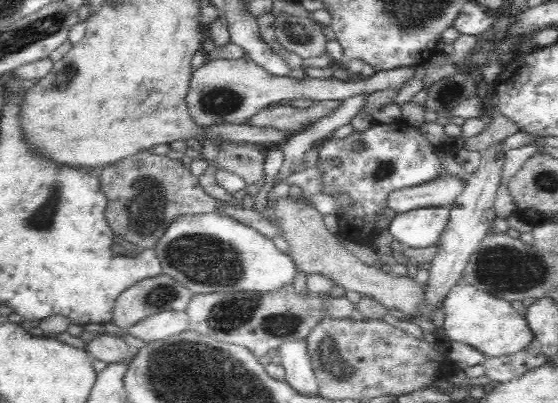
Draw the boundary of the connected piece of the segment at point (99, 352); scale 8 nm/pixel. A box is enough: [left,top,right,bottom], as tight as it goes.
[83,333,134,364]

